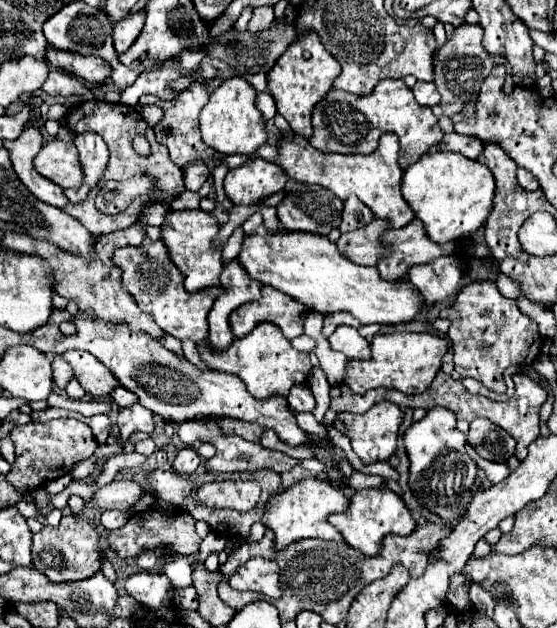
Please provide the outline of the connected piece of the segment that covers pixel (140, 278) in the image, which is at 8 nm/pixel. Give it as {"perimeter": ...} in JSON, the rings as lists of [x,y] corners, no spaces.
{"perimeter":[[[144,238],[138,246],[126,246],[118,248],[112,254],[114,266],[122,270],[122,286],[124,290],[136,300],[142,312],[148,312],[154,316],[156,324],[172,334],[178,340],[190,338],[194,342],[202,342],[208,336],[208,312],[222,288],[210,286],[198,292],[186,292],[182,288],[182,276],[178,268],[172,264],[170,256],[166,254],[166,246],[158,240]]]}

